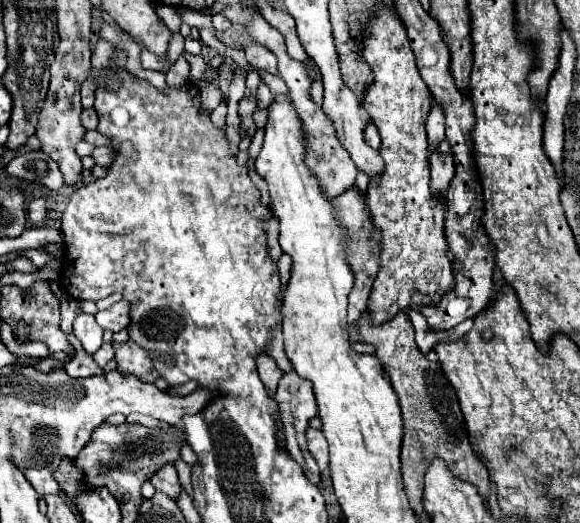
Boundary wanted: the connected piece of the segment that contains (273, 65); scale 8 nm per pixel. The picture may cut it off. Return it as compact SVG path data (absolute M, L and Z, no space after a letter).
M251 43L244 48L247 61L255 68L264 70L273 75L278 75L276 56L264 46Z

